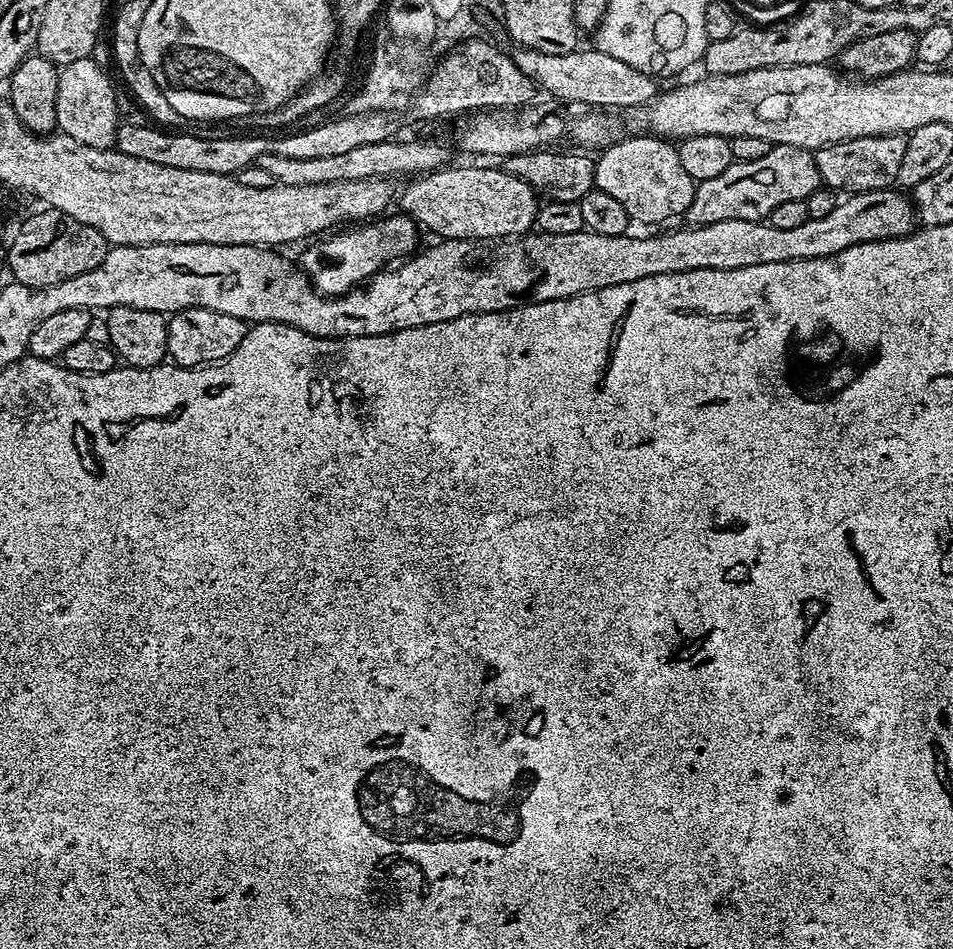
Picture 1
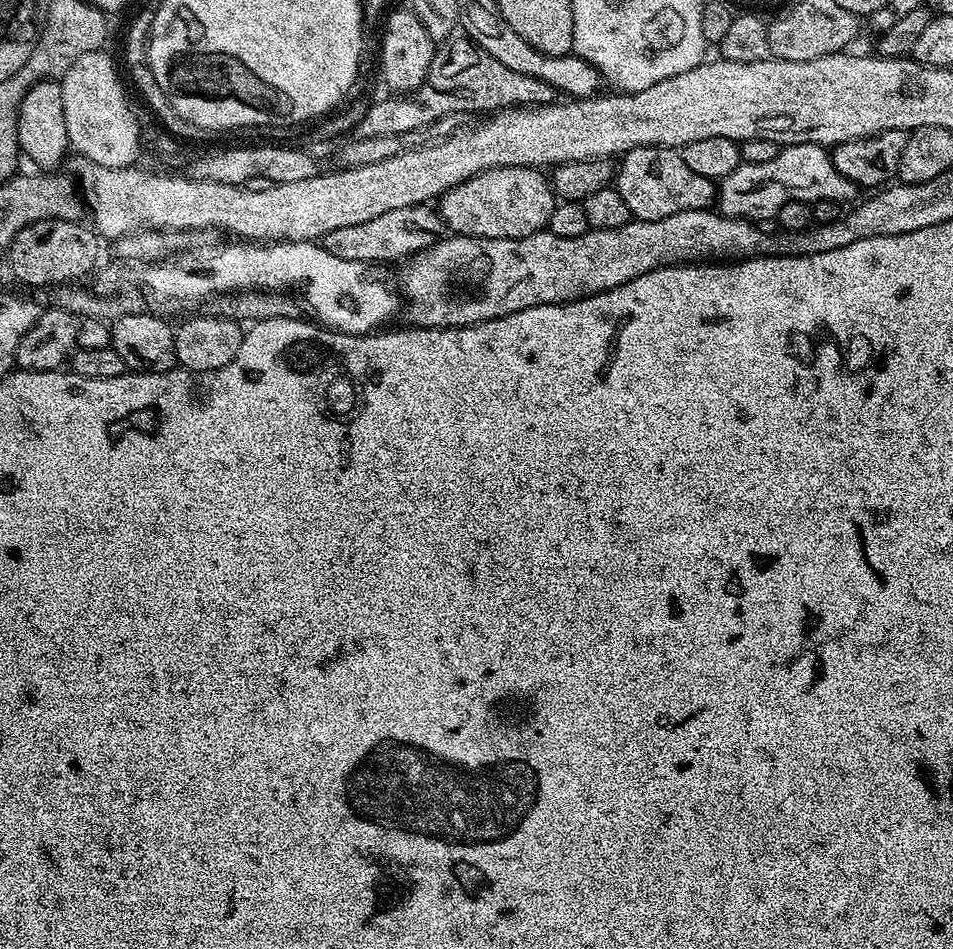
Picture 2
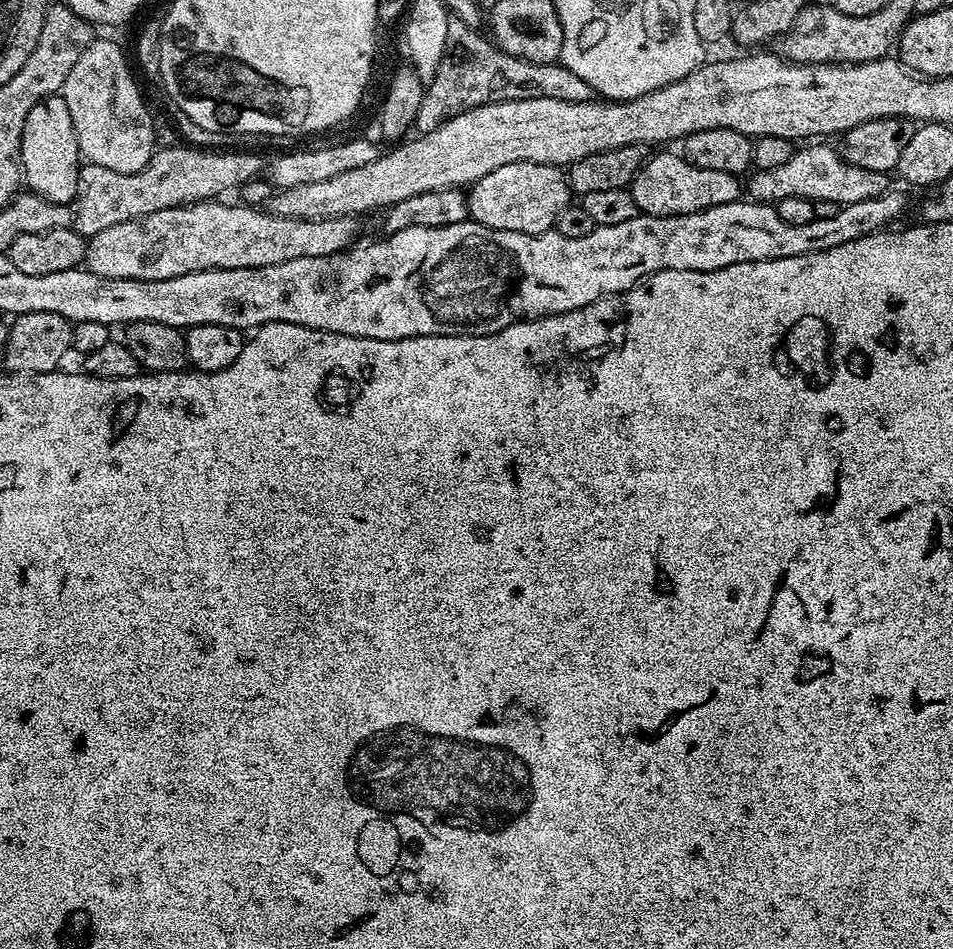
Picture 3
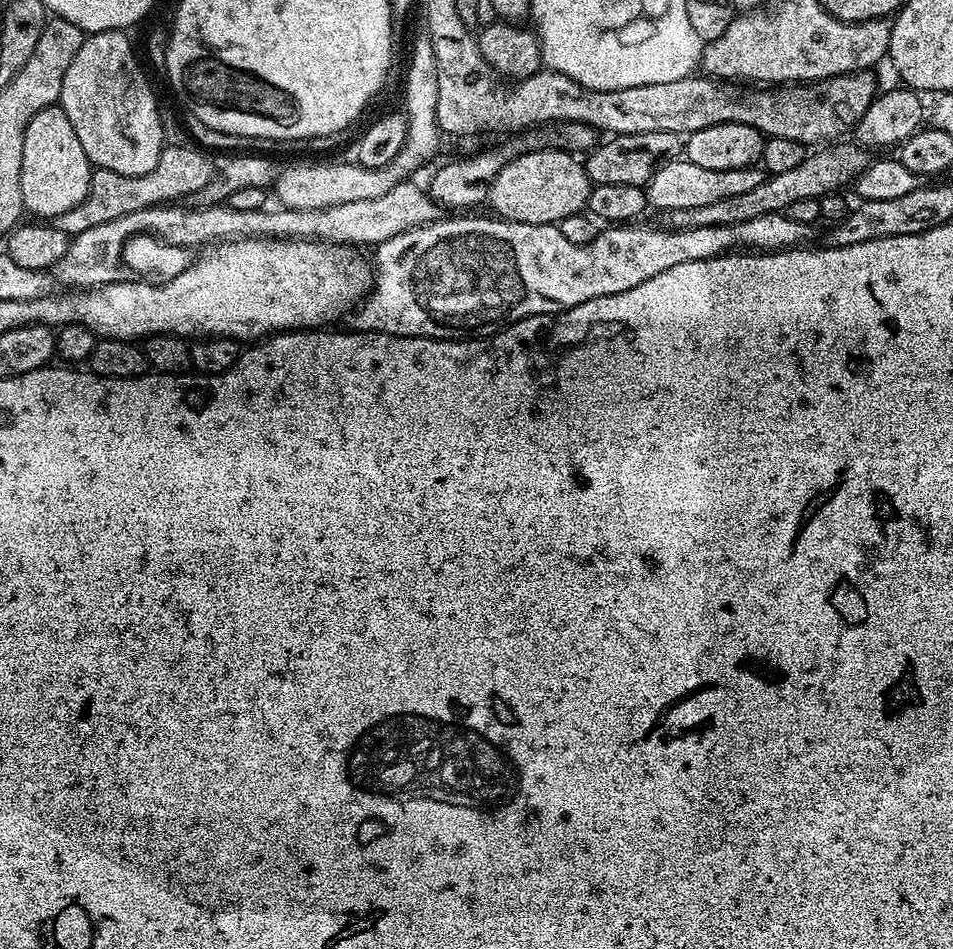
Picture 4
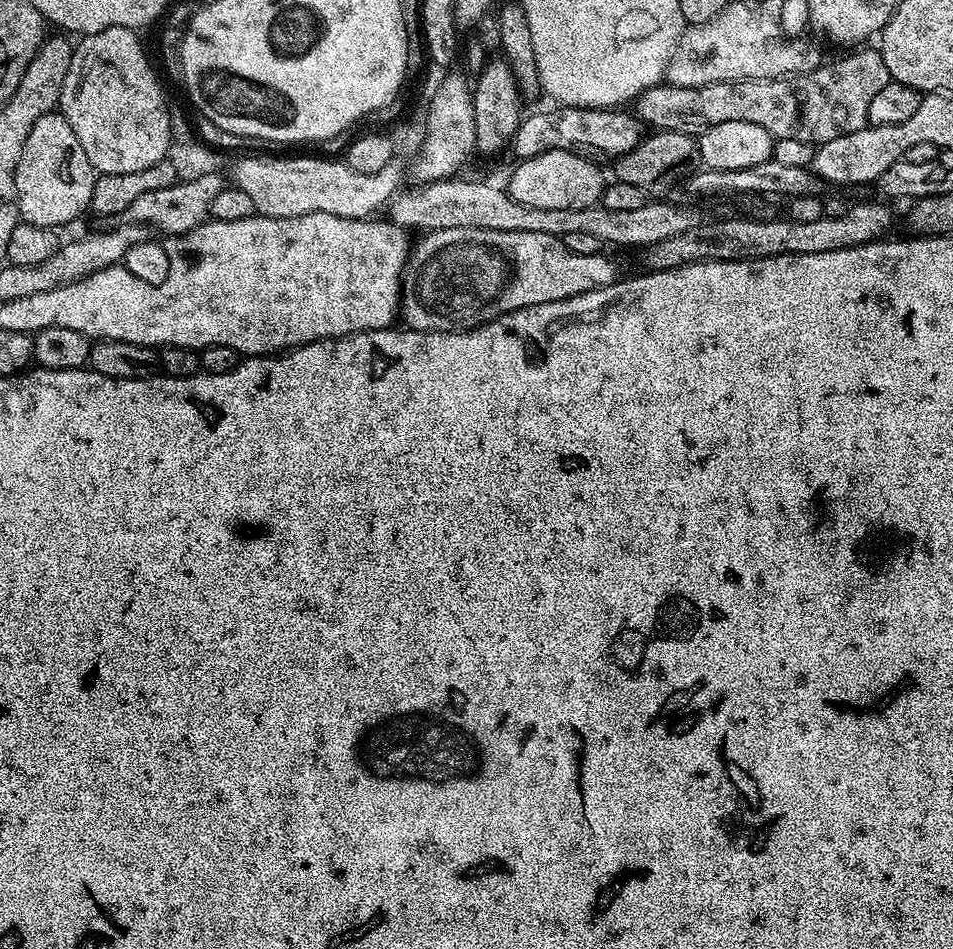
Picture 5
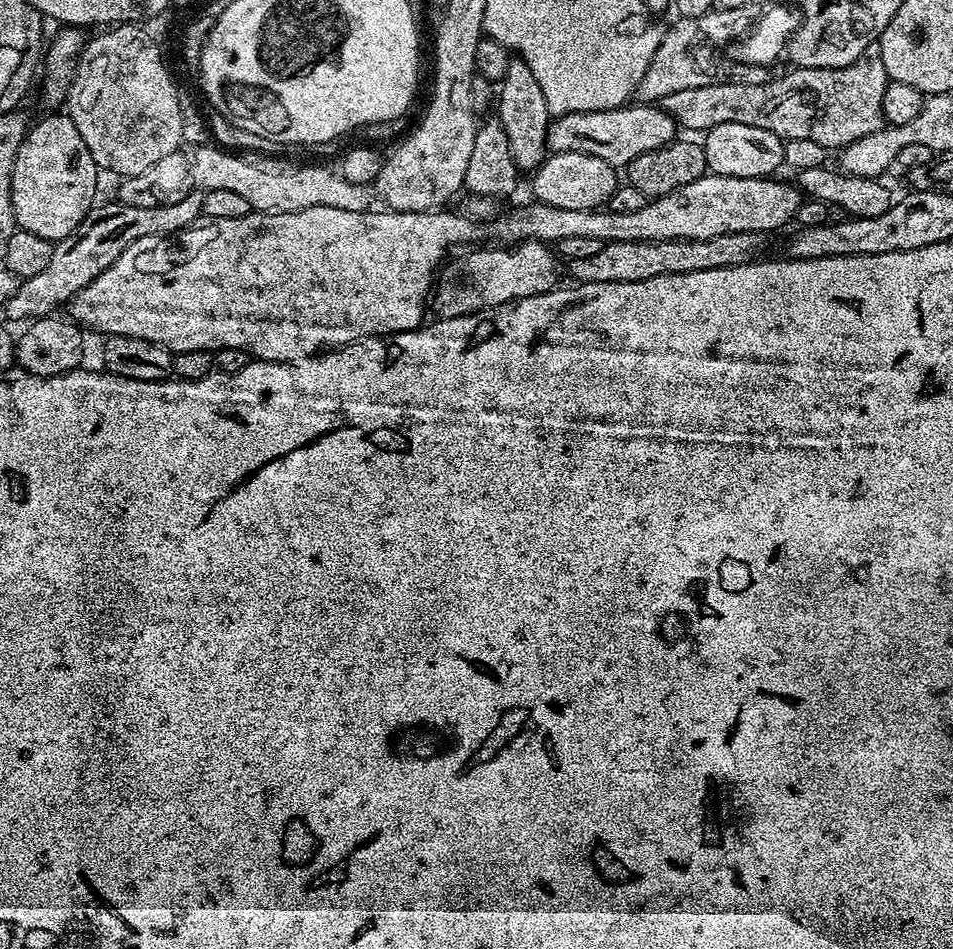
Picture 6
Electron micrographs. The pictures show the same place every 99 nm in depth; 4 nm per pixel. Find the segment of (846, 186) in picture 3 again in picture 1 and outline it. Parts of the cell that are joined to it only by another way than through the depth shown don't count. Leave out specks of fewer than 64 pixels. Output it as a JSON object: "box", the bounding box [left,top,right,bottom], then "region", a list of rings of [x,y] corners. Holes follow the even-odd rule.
{"box":[686,144,822,226],"region":[[[773,144],[770,154],[763,158],[757,158],[754,162],[737,160],[722,170],[722,174],[699,181],[686,220],[692,226],[726,222],[730,218],[767,221],[774,206],[782,206],[782,202],[808,200],[819,188],[822,188],[822,181],[816,157],[809,149]]]}

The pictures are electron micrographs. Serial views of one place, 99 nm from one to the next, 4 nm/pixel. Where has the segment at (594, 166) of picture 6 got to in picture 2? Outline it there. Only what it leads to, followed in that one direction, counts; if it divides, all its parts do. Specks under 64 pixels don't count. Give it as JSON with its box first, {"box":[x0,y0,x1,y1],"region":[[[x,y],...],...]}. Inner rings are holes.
{"box":[438,166,558,238],"region":[[[506,166],[486,170],[458,186],[438,200],[438,211],[445,229],[457,236],[474,238],[526,238],[547,229],[548,219],[558,197],[547,175],[539,168]]]}

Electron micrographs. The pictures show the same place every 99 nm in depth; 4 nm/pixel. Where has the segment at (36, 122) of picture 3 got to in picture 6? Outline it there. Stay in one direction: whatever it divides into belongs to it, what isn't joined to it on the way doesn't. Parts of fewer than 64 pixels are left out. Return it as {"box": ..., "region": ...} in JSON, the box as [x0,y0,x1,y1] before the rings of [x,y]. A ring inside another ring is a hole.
{"box":[12,114,98,242],"region":[[[67,114],[48,116],[31,125],[24,134],[24,141],[18,146],[18,154],[14,158],[12,171],[12,209],[16,215],[17,225],[30,234],[38,234],[38,238],[46,238],[53,242],[66,238],[88,217],[88,211],[94,206],[92,200],[96,196],[96,175],[98,169],[90,150],[86,150],[86,142],[82,142],[82,134],[78,134],[78,126]]]}

